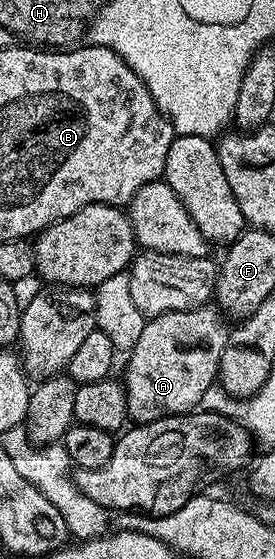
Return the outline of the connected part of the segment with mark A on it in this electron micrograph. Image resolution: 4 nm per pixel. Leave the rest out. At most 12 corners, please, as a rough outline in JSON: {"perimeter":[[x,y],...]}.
{"perimeter":[[214,305],[147,318],[128,352],[135,424],[181,417],[230,340]]}

